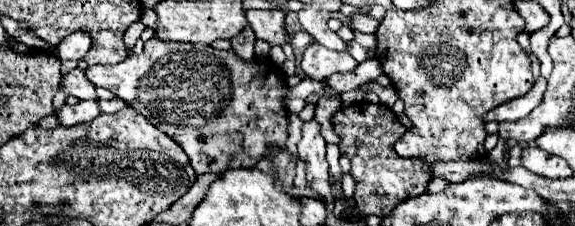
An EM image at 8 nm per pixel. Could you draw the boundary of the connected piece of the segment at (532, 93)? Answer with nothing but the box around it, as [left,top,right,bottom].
[484,77,546,123]

